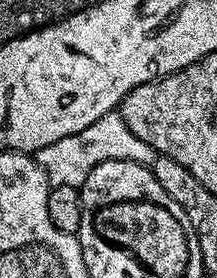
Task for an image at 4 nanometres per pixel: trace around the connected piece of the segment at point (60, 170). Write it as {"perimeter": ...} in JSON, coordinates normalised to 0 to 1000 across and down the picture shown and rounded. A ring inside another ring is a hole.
{"perimeter":[[[530,396],[479,410],[479,424],[442,424],[424,453],[387,453],[350,482],[313,482],[313,496],[276,496],[276,511],[240,511],[203,525],[166,554],[175,594],[203,612],[221,655],[240,669],[332,669],[373,680],[378,662],[461,597],[461,583],[502,576],[585,576],[631,590],[705,594],[714,540],[682,511],[627,496],[608,468],[571,439],[558,399]]]}

